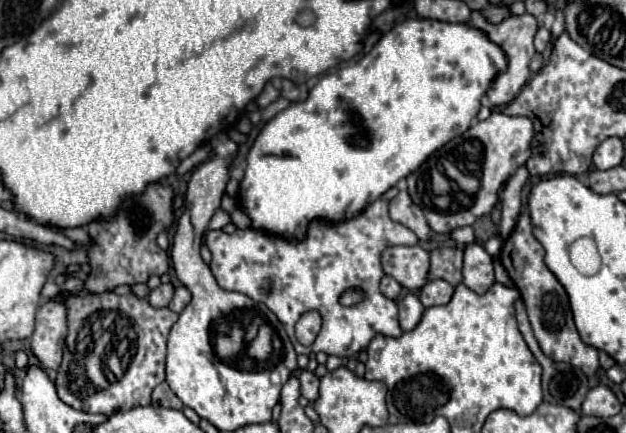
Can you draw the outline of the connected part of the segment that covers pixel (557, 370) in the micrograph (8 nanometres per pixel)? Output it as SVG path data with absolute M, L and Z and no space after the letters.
M521 299L515 303L515 309L517 309L519 331L523 333L525 343L529 345L529 349L533 351L533 355L537 357L537 361L543 367L543 397L545 397L545 401L553 403L553 405L569 407L579 413L581 403L589 391L587 375L581 369L573 369L569 363L557 363L549 357L545 357L533 337L531 325L527 321L525 305Z

